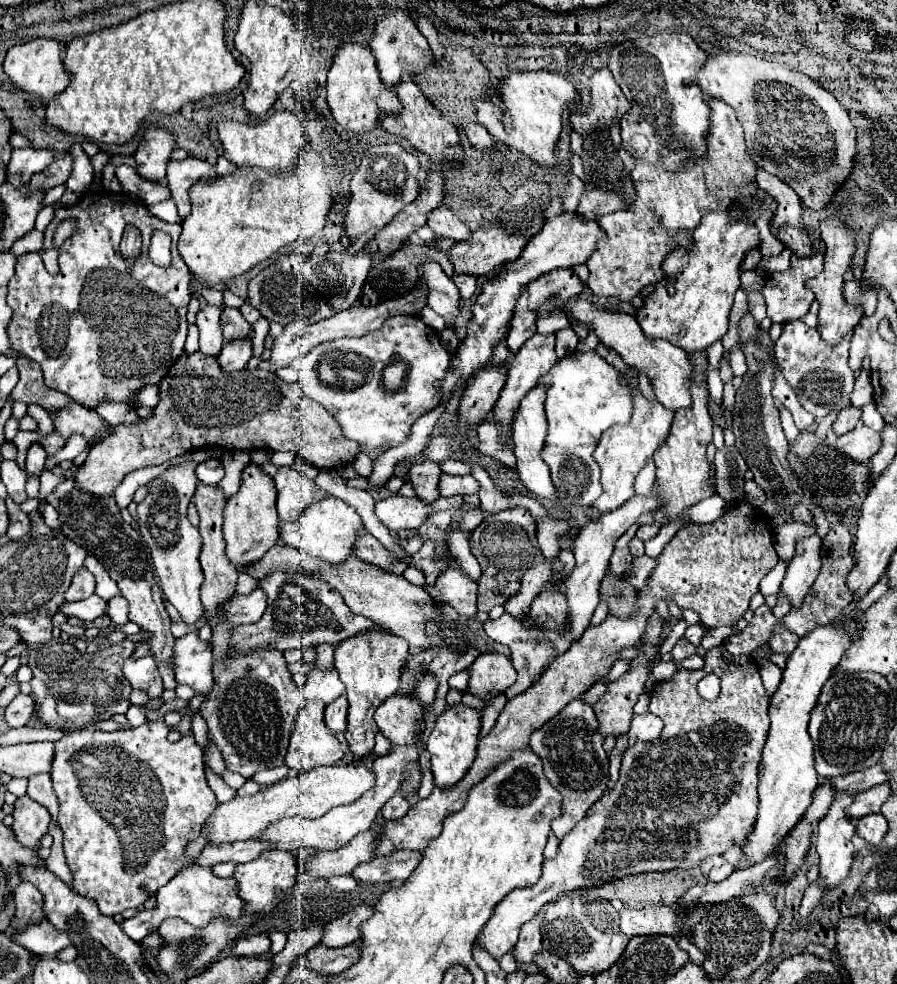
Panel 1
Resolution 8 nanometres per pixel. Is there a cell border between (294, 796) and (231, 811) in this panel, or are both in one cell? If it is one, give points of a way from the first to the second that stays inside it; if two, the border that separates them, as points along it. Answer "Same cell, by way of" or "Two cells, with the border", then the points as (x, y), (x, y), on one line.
Same cell, by way of (282, 801)

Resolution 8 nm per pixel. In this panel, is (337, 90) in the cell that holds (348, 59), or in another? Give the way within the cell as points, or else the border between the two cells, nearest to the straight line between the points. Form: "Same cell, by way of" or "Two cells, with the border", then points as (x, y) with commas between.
Same cell, by way of (345, 75)

